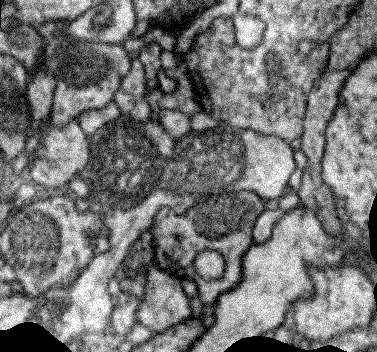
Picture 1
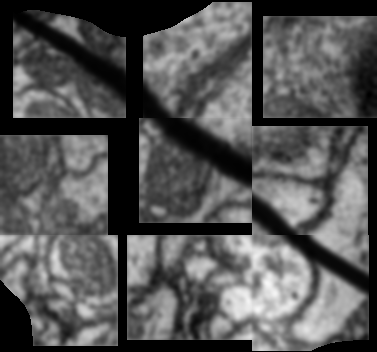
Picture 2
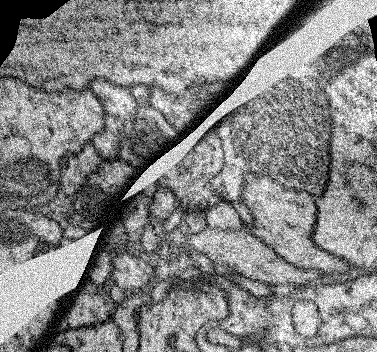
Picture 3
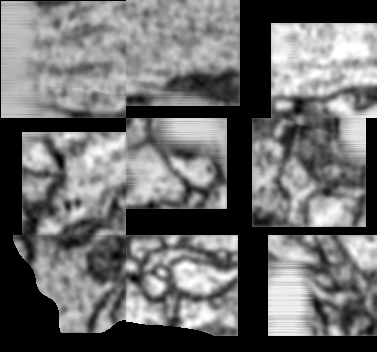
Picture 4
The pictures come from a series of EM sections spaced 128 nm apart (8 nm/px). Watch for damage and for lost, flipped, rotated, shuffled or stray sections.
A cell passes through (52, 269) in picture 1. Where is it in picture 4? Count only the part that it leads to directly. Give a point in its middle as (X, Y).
(200, 280)

